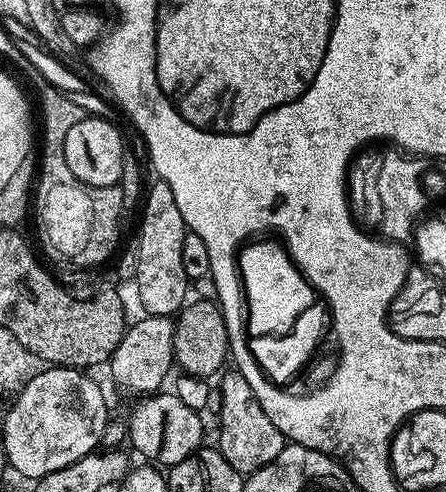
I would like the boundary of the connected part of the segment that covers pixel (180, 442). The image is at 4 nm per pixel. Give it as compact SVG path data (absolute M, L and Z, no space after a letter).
M151 393L142 397L141 402L127 417L128 441L139 453L142 459L156 464L161 468L168 468L187 460L197 450L202 449L201 437L205 434L205 426L201 423L202 415L198 411L187 408L183 400L179 400L176 393Z

